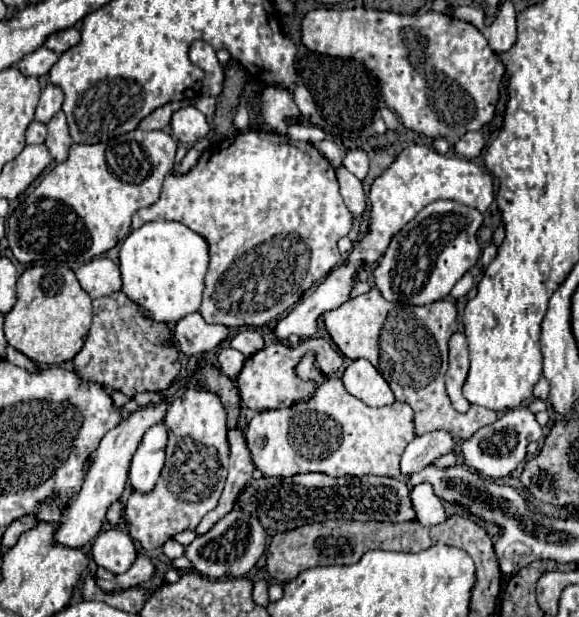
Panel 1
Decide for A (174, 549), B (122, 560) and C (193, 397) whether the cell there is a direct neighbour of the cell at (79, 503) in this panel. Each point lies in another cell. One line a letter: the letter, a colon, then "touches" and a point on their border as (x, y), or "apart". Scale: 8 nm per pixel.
A: apart
B: touches (98, 533)
C: touches (166, 411)

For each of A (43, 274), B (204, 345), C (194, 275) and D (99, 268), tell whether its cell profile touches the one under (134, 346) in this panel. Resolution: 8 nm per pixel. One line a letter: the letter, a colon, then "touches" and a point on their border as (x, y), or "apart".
A: touches (88, 330)
B: touches (173, 341)
C: touches (143, 308)
D: touches (106, 295)

